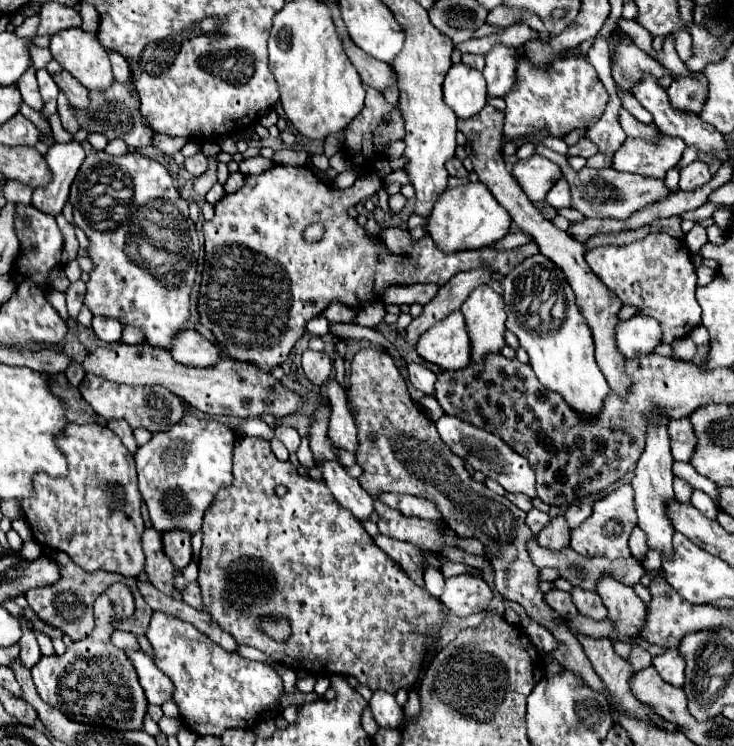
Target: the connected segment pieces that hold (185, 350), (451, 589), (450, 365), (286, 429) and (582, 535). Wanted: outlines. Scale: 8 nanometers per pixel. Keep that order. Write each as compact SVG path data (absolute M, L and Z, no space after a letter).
M194 328L184 330L184 334L176 338L176 346L172 346L170 354L176 358L176 362L184 362L190 366L214 366L222 360L218 348Z
M452 576L446 580L444 594L440 600L446 604L446 608L456 616L470 616L478 614L482 610L488 610L492 600L490 586L480 576Z
M454 310L444 320L436 322L416 342L418 354L444 370L460 370L468 366L470 348L472 342L468 338L466 320L460 310Z
M278 426L276 428L276 438L286 446L286 450L290 454L296 454L296 450L300 446L300 436L298 436L298 432L294 428L290 428L290 426Z
M630 484L618 486L614 492L606 494L594 504L594 512L588 522L582 522L572 530L570 546L584 556L604 556L604 558L628 558L628 536L638 524L638 514L634 508L634 490Z

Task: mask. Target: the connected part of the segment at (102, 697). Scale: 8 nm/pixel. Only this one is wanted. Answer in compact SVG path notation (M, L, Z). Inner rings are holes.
M122 582L108 586L94 602L96 628L92 636L74 642L62 656L42 656L32 668L40 698L76 722L116 730L140 730L148 706L144 690L140 690L136 670L132 670L126 654L110 644L110 620L128 618L132 612L134 596L130 588Z

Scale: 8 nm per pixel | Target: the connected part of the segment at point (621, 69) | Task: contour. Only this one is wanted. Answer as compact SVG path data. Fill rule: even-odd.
M618 44L616 48L616 60L612 62L612 78L616 80L618 86L632 88L632 76L640 76L640 72L650 72L658 74L658 78L669 74L672 79L678 75L660 66L654 58L650 58L646 52L642 52L638 46L630 44Z

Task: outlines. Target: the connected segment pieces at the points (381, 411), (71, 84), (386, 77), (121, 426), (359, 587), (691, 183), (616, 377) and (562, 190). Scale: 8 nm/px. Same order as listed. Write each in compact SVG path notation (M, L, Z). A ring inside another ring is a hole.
M362 348L360 352L356 352L354 360L352 360L352 374L350 374L350 384L348 384L348 402L354 410L354 422L358 428L358 450L356 450L356 464L364 470L362 476L358 478L362 488L368 494L380 494L380 492L406 492L406 494L414 494L414 496L424 496L428 500L432 500L438 510L444 514L444 520L448 522L448 526L458 532L462 538L476 538L486 546L486 556L490 566L494 568L494 584L496 590L514 602L520 602L524 606L524 610L528 612L528 616L532 620L536 620L538 624L542 624L544 628L548 628L556 640L560 642L560 646L556 650L552 650L550 654L544 654L544 662L550 664L552 660L556 660L560 666L582 674L582 678L588 682L588 686L592 686L592 690L600 690L604 692L604 684L600 682L598 674L592 670L590 660L586 658L580 642L576 640L576 636L568 630L568 626L564 626L564 620L558 618L554 614L554 610L546 604L540 586L540 570L534 566L530 554L528 554L528 542L534 538L532 530L526 524L526 512L522 512L520 508L516 508L512 502L508 502L504 496L494 494L492 490L488 490L484 484L474 482L474 478L468 474L468 470L464 468L464 460L458 458L456 454L452 454L448 450L448 446L444 446L436 426L432 420L428 420L418 408L416 404L410 400L406 384L402 374L396 370L390 354L384 348Z
M58 72L58 74L54 74L54 80L56 80L58 88L66 92L66 96L68 96L68 100L70 100L70 104L72 104L74 108L78 108L78 110L88 110L88 108L90 108L88 90L86 90L80 82L76 82L68 72Z
M332 2L332 14L336 18L336 26L340 30L340 36L344 38L346 54L348 54L350 62L356 66L356 70L362 76L364 84L376 88L378 92L384 92L390 86L398 86L398 74L396 74L396 70L390 64L384 64L384 62L364 54L364 50L354 46L354 42L346 34L346 26L344 26L344 22L340 18L340 10L338 10L338 6L334 6L334 2Z
M108 420L108 428L124 442L124 446L134 454L136 452L136 440L132 438L132 428L124 420Z
M238 436L236 438L236 446L234 446L234 484L228 486L228 490L220 490L220 494L216 494L216 504L212 504L208 508L208 514L204 514L204 524L202 524L202 554L200 554L200 562L198 562L200 574L198 574L198 584L200 590L210 590L210 604L206 606L206 612L210 612L210 616L214 618L214 622L230 632L238 644L246 644L246 646L254 646L260 652L264 652L266 656L270 656L272 660L276 660L278 664L284 664L288 668L294 668L298 672L308 672L308 674L316 674L316 676L354 676L360 684L368 686L372 692L374 690L386 690L390 694L394 694L400 688L412 688L418 680L418 672L424 666L426 654L428 654L428 646L430 646L430 628L440 632L446 624L446 612L444 612L444 604L434 598L426 588L414 584L408 574L392 560L388 558L388 554L384 554L374 540L370 538L370 534L362 528L360 520L356 516L352 516L348 510L344 510L336 498L332 498L332 492L324 486L324 482L316 482L316 480L306 480L302 478L296 468L290 462L280 462L276 460L276 456L270 450L270 442L264 438L250 438L250 436ZM284 484L288 486L288 492L284 496L276 494L276 486ZM264 618L286 618L292 632L286 640L274 640L270 638L262 628L262 620Z
M692 162L680 170L680 190L694 190L712 178L706 162Z
M484 106L480 114L468 118L468 120L458 120L458 130L462 130L466 134L466 154L474 164L474 170L478 172L480 180L490 188L490 192L494 194L494 198L500 202L500 206L506 208L506 212L512 216L512 220L522 228L522 232L530 234L540 252L548 258L552 258L552 262L556 262L566 278L568 284L572 286L574 294L576 294L576 302L582 308L582 314L586 316L592 336L594 336L594 344L596 344L596 362L602 370L602 374L606 376L610 388L616 394L624 394L630 386L630 382L626 380L624 374L624 356L616 350L614 344L614 328L618 324L616 314L620 312L622 304L616 298L616 294L612 294L612 290L608 290L598 278L596 274L590 270L590 266L584 260L584 246L574 240L568 232L556 228L550 220L544 218L544 214L530 202L530 198L524 194L524 190L518 186L518 182L514 180L514 176L504 168L504 160L502 160L502 142L504 142L504 134L502 134L502 124L504 124L504 114L492 106Z
M560 178L560 182L556 182L556 186L548 192L546 202L554 208L572 208L572 194L570 194L570 186L564 178Z

